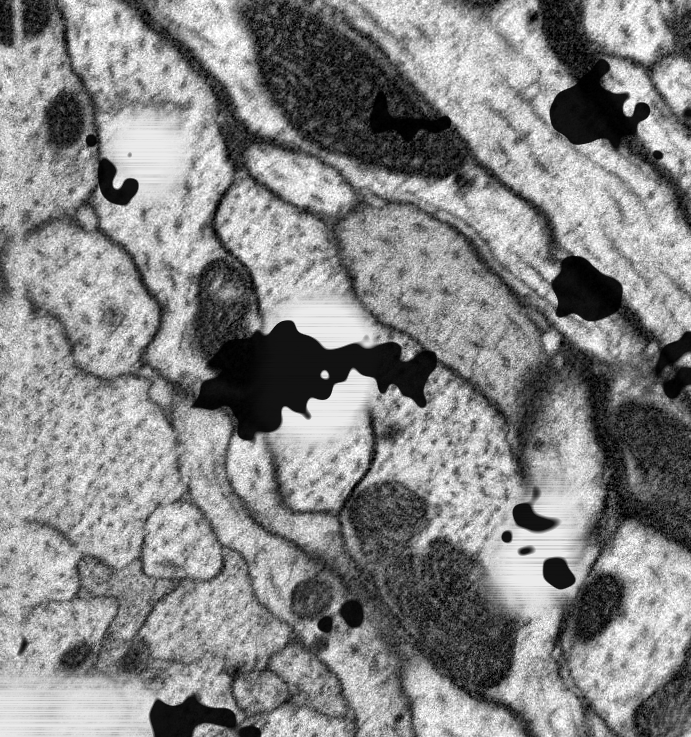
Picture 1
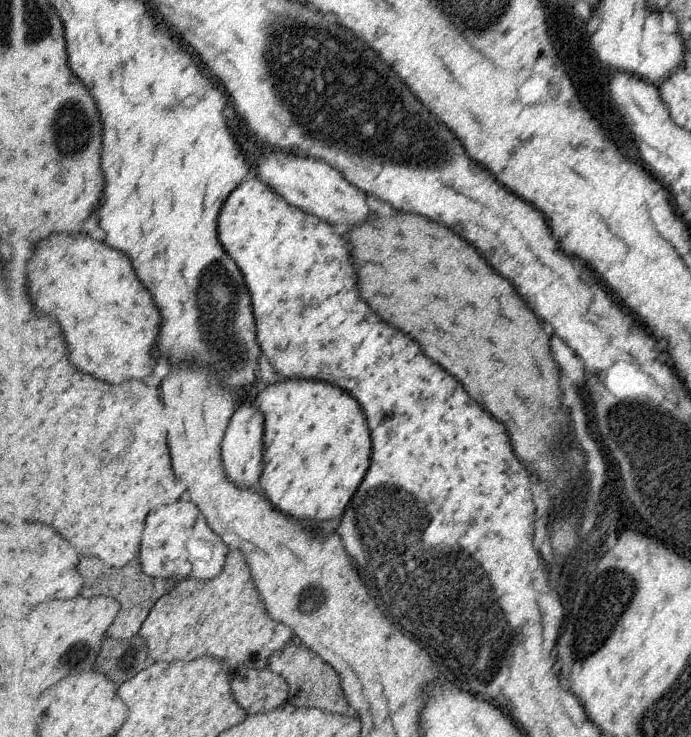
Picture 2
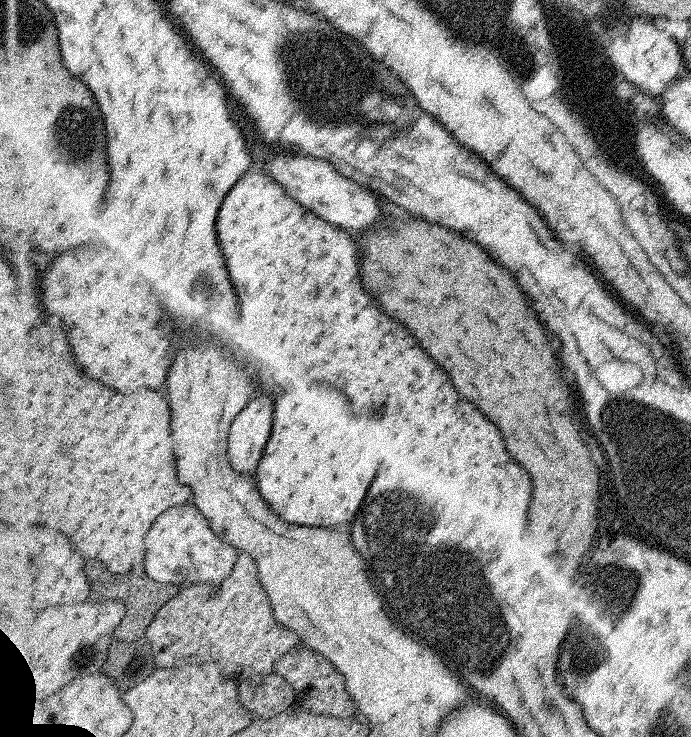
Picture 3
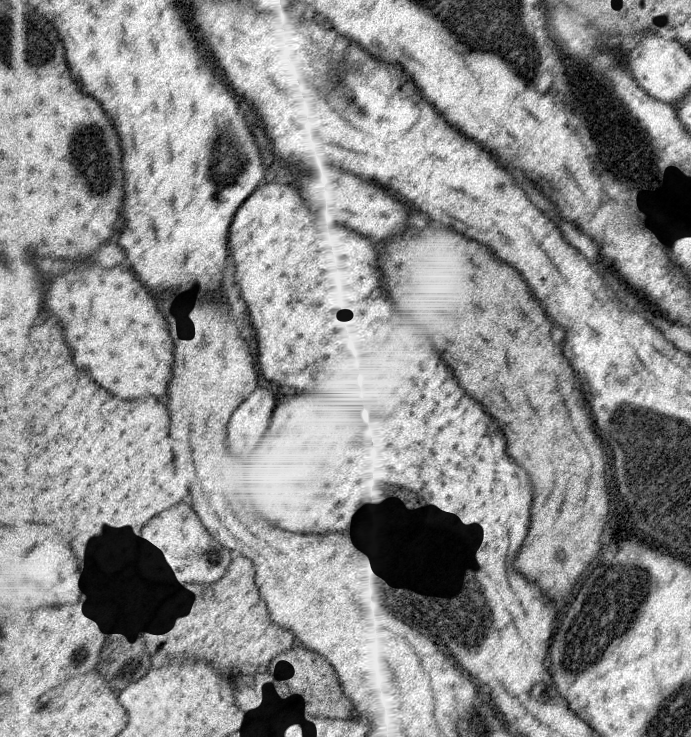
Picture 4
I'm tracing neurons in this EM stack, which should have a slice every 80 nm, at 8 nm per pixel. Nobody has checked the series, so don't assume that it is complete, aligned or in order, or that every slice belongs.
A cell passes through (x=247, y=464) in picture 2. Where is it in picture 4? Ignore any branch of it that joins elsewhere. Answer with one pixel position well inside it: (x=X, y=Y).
(x=249, y=427)

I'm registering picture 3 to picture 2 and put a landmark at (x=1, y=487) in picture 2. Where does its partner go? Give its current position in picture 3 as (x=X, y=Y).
(x=7, y=492)

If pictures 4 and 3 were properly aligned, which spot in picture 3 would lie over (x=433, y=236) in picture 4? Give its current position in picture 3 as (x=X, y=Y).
(x=428, y=238)

